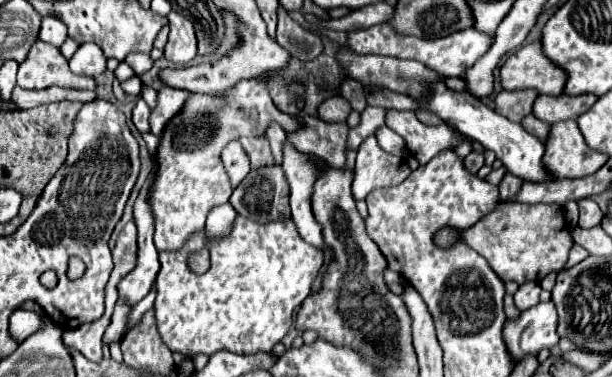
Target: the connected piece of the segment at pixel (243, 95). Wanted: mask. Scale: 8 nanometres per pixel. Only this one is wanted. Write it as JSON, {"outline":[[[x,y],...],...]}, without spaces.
{"outline":[[[277,71],[269,75],[239,81],[223,97],[211,97],[203,93],[193,93],[187,101],[183,113],[169,121],[165,127],[155,163],[157,179],[151,191],[151,209],[155,215],[155,247],[159,251],[179,249],[187,237],[205,227],[207,213],[231,197],[231,183],[221,163],[221,149],[241,135],[263,137],[269,121],[279,121],[281,127],[291,133],[299,129],[299,121],[287,113],[281,113],[269,95],[267,83]]]}

